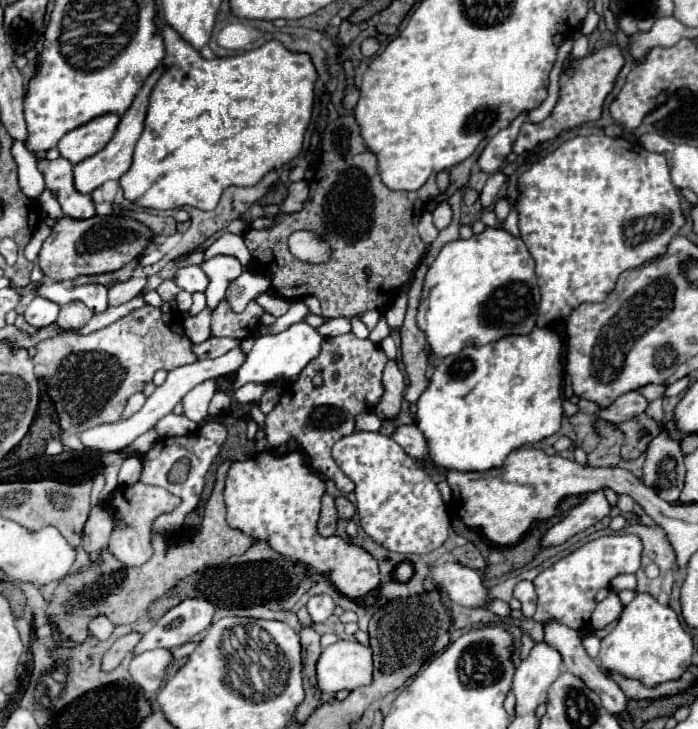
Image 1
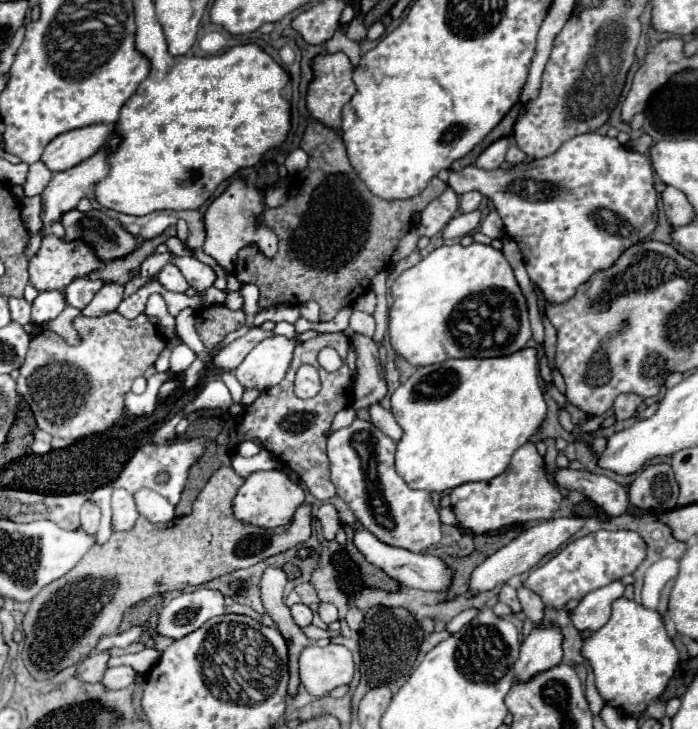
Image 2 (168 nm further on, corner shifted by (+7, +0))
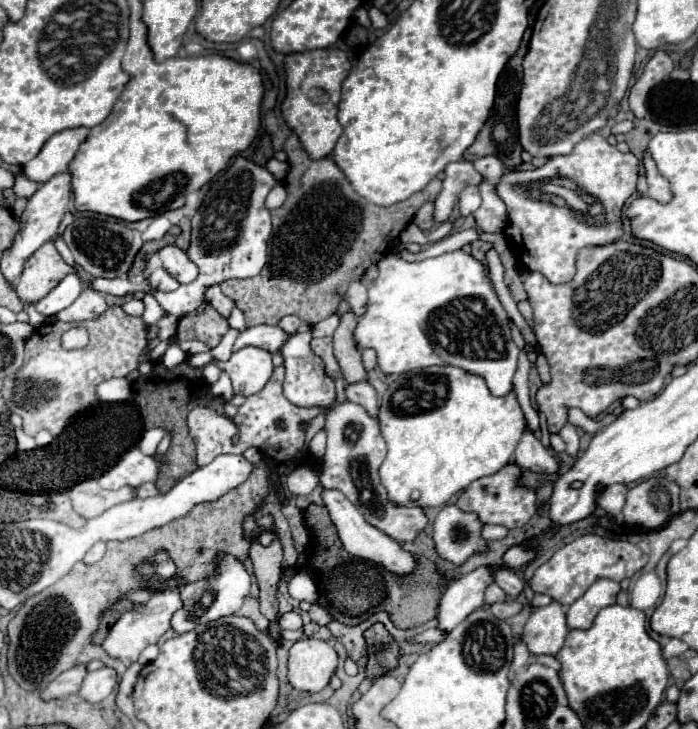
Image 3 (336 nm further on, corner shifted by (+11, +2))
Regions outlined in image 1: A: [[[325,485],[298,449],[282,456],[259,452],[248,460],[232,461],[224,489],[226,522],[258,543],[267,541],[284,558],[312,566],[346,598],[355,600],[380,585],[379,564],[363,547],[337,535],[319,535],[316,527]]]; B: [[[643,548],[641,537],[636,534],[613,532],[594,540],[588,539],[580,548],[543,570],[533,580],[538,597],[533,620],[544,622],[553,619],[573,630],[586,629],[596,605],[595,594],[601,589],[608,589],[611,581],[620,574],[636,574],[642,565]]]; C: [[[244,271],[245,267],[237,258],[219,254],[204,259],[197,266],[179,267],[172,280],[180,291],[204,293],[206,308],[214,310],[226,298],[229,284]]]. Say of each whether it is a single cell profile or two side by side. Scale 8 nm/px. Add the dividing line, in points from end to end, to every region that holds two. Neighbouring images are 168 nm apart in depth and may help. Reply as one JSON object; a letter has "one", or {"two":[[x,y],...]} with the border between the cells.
{"A":"one","B":"one","C":{"two":[[197,265],[208,279],[204,293]]}}

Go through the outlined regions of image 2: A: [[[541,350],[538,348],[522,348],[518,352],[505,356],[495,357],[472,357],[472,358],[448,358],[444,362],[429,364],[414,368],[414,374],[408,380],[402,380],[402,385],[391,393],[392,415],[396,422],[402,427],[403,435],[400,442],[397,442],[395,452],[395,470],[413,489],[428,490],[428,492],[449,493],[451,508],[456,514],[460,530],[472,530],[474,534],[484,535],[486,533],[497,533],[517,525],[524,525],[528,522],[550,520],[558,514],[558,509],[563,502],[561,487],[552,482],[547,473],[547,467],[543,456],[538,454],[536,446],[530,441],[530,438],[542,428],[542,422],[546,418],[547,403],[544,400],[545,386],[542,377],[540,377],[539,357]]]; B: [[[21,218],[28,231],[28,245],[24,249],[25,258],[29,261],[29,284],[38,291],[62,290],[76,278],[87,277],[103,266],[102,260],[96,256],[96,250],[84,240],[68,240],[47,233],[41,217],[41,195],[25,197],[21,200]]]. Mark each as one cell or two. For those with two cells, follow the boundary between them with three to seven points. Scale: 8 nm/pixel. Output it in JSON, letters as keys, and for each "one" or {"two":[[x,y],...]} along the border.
{"A":{"two":[[529,441],[511,456],[507,468],[499,474],[486,480],[461,483],[448,492]]},"B":{"two":[[45,231],[39,247],[28,260]]}}

